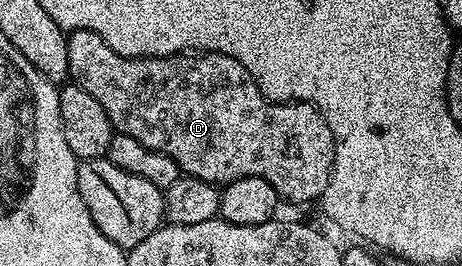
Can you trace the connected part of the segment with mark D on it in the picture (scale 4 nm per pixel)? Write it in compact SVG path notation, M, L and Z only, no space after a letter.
M72 29L67 33L67 50L69 51L69 67L67 68L70 80L79 85L101 107L105 107L105 115L109 115L111 128L114 132L133 135L137 143L149 147L153 151L159 151L169 155L173 163L177 163L180 174L196 177L202 181L210 181L216 187L222 187L229 181L236 181L242 177L260 177L265 179L277 191L277 195L284 202L287 201L315 201L318 202L323 196L325 187L329 187L331 178L331 168L335 162L335 140L333 131L329 131L329 123L321 115L321 111L316 105L311 105L307 101L269 101L267 96L259 90L254 77L237 59L233 59L224 53L207 53L206 55L172 55L170 57L122 57L117 51L113 51L93 31L84 29Z

